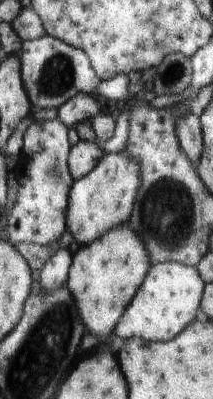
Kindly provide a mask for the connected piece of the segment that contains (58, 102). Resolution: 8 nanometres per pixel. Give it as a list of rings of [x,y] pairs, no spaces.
[[[44,34],[35,40],[21,42],[18,54],[22,60],[22,79],[25,80],[25,90],[39,109],[59,109],[78,94],[96,94],[101,80],[89,56],[81,48],[72,47],[57,37]]]

